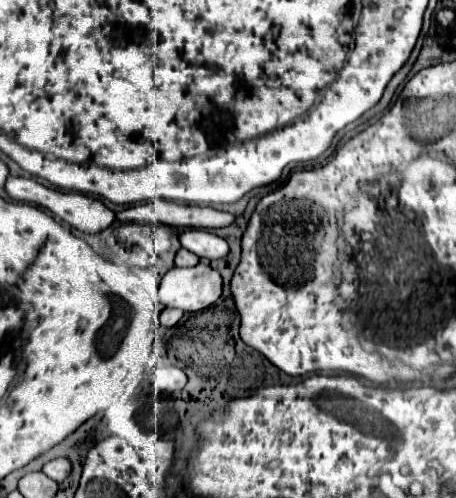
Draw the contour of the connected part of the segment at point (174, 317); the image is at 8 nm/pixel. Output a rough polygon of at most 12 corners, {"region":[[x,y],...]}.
{"region":[[164,308],[160,312],[162,326],[176,326],[182,310]]}

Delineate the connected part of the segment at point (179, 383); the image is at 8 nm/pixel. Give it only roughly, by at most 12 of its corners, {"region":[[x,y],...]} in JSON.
{"region":[[160,364],[152,374],[158,392],[186,386],[186,374],[176,366]]}

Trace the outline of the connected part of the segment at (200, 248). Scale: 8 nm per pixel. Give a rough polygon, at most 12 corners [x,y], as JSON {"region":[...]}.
{"region":[[186,230],[180,244],[200,258],[228,254],[226,240],[208,230]]}

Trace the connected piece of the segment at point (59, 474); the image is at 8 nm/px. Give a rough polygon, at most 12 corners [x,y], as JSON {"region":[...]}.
{"region":[[68,458],[50,460],[42,468],[48,478],[62,482],[70,474]]}

